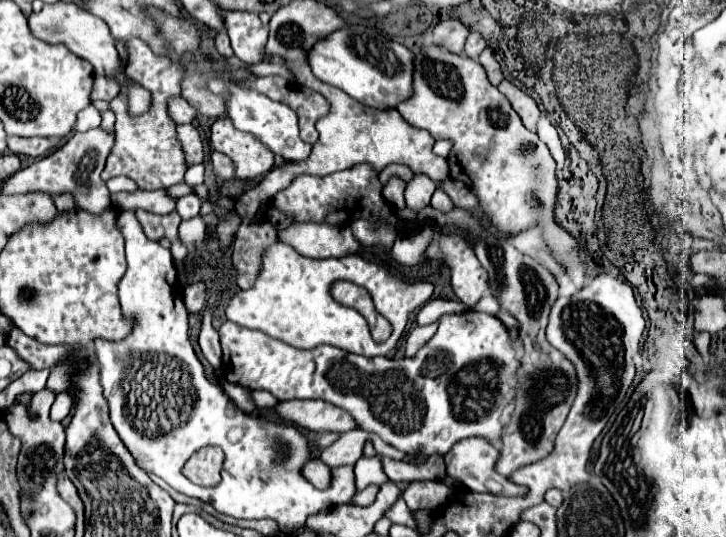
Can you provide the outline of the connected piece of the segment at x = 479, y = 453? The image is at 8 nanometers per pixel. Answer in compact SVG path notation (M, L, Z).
M463 439L455 443L455 447L445 455L447 473L453 473L453 479L463 483L463 487L467 487L469 491L507 495L507 497L525 497L527 487L511 483L511 477L507 475L499 475L499 471L495 471L497 461L499 461L499 451L485 439Z

